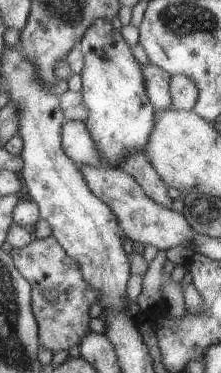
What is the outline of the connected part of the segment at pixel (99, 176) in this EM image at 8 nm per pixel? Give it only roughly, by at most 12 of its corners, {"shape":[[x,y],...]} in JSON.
{"shape":[[121,169],[78,170],[132,243],[185,247],[193,229]]}

